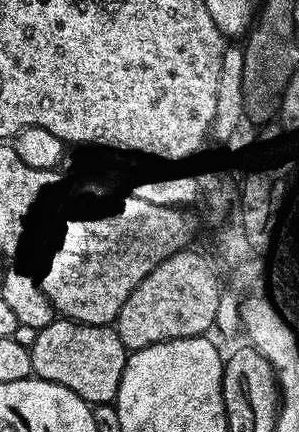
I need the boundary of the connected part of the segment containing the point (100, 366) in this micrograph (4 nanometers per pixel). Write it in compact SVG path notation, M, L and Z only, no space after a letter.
M55 318L48 326L38 329L36 342L29 350L33 375L37 379L64 386L91 406L117 401L128 349L120 342L113 327Z

